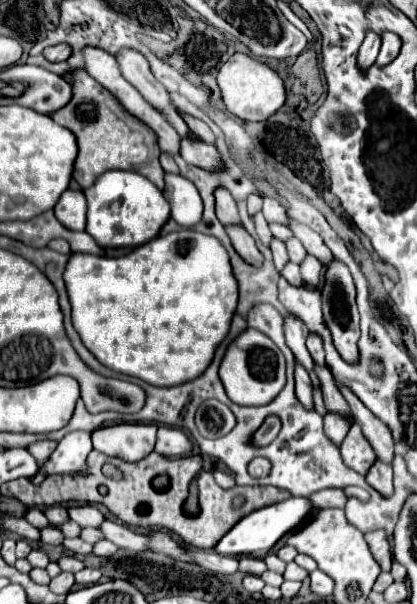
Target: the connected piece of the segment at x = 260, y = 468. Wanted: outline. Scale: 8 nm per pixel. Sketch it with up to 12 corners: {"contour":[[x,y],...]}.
{"contour":[[257,457],[249,463],[253,477],[269,473],[269,461]]}

